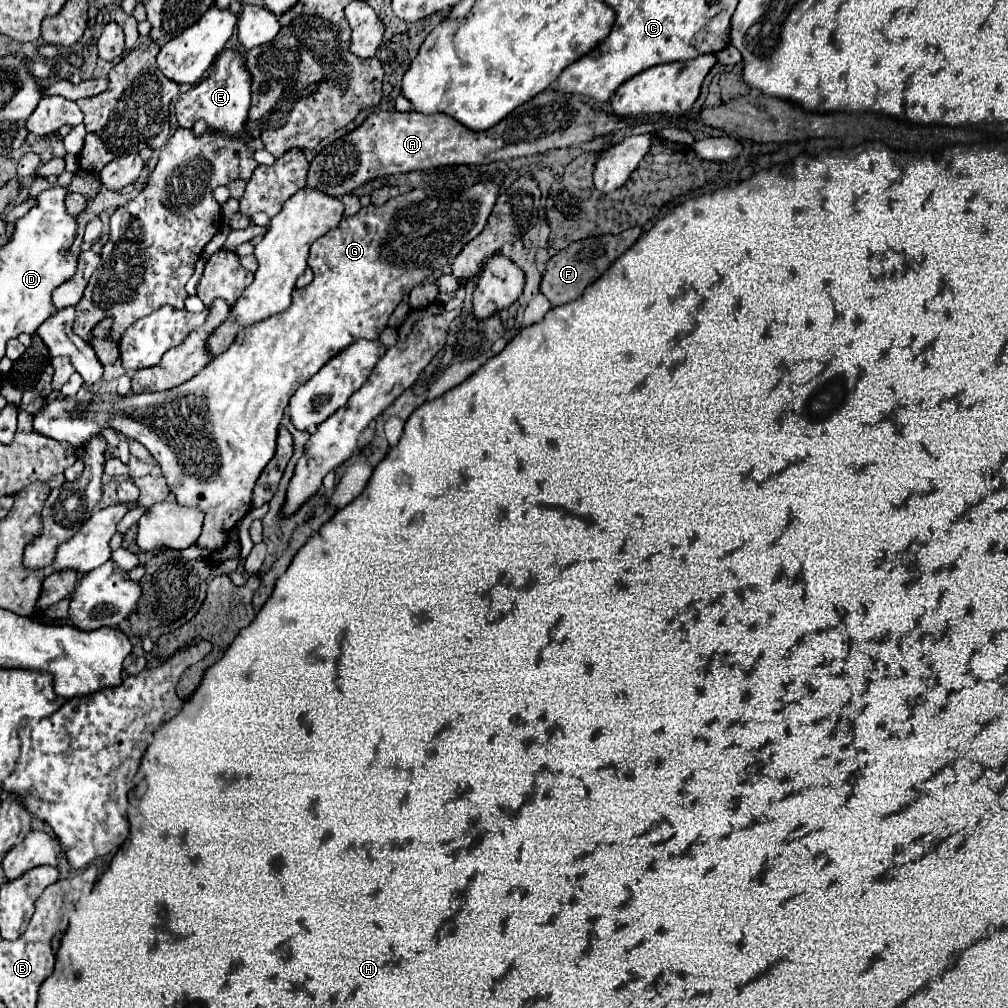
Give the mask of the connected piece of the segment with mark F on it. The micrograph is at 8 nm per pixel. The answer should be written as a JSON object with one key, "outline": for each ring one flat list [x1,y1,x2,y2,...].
{"outline":[[632,227,628,231,622,231,618,235,602,235,602,237,588,237,582,241,572,243,570,247,558,251,554,257,548,259,546,271,540,283,542,295,554,305,566,305,574,299,578,299,588,285,592,285,598,277,604,275,604,271,626,251,636,243,636,239,642,235,640,227]]}

